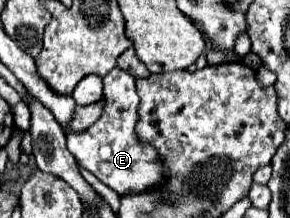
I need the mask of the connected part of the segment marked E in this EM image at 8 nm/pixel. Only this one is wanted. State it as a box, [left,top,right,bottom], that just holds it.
[66,67,170,197]

